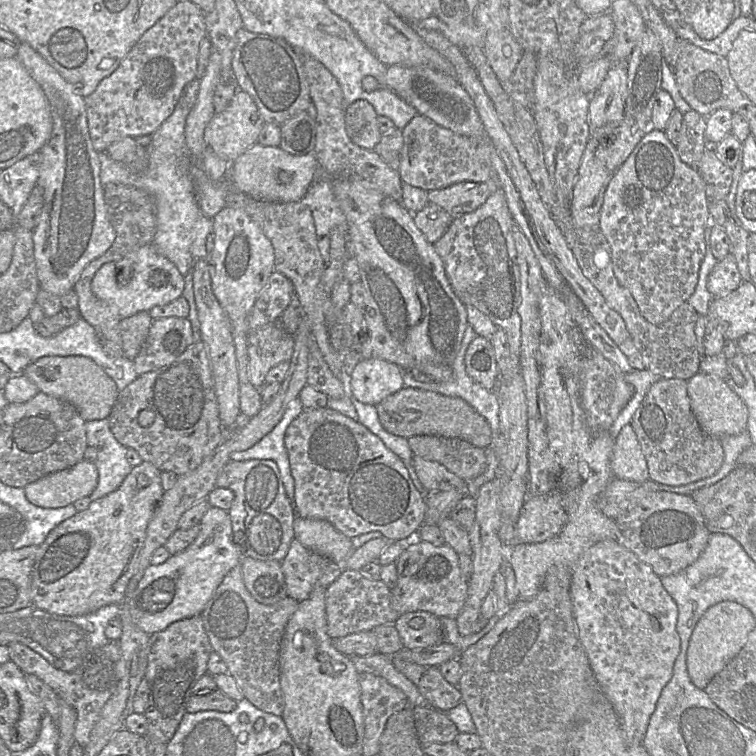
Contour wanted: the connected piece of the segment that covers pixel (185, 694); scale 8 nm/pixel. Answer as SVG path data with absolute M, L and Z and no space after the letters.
M201 616L176 621L165 630L150 635L150 651L144 679L149 686L149 700L143 715L147 720L147 742L167 744L174 736L186 703L197 681L207 673L213 651Z

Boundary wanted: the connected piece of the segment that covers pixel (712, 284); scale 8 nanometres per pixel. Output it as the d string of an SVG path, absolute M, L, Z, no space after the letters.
M728 254L710 272L707 289L712 298L723 297L735 291L741 282L735 258Z

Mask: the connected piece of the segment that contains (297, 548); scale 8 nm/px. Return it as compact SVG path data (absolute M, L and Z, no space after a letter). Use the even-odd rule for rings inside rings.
M296 538L281 561L287 595L298 602L309 598L315 587L328 588L344 568L303 546Z

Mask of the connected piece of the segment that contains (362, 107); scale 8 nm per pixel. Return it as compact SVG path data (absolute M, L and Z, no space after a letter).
M358 100L345 109L345 131L355 145L374 150L379 143L381 133L377 125L377 114L366 101Z

